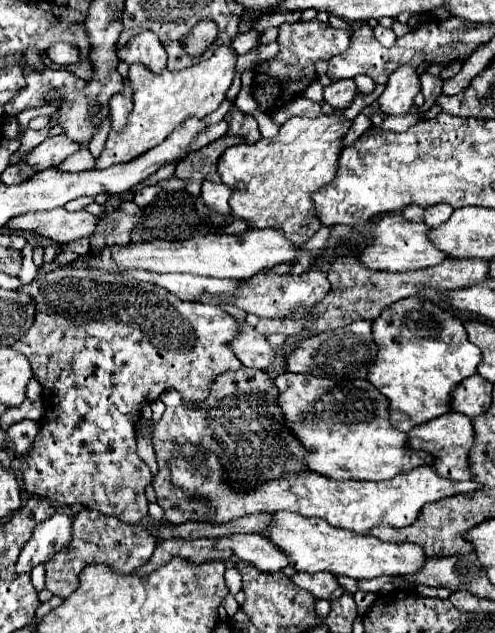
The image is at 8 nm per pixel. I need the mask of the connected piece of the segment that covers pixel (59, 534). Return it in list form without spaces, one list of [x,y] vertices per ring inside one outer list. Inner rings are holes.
[[[57,507],[57,511],[39,523],[31,539],[21,549],[17,571],[31,571],[35,565],[45,563],[53,557],[55,551],[59,551],[63,545],[67,545],[73,537],[73,513],[69,507]]]

